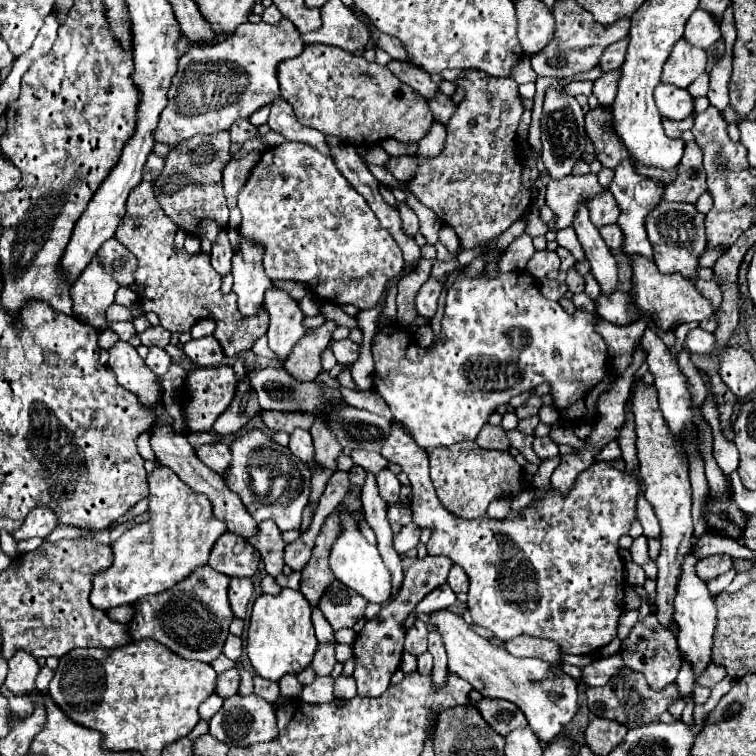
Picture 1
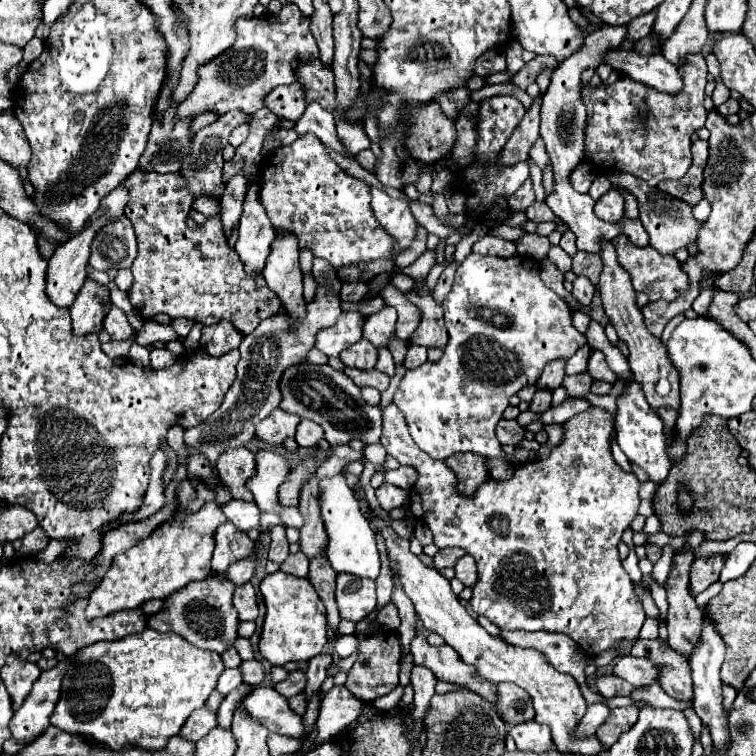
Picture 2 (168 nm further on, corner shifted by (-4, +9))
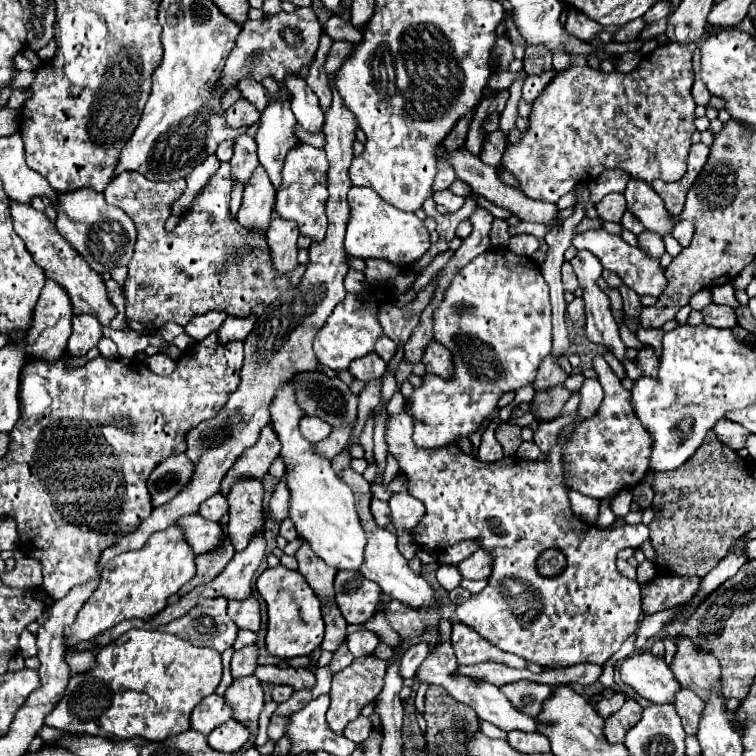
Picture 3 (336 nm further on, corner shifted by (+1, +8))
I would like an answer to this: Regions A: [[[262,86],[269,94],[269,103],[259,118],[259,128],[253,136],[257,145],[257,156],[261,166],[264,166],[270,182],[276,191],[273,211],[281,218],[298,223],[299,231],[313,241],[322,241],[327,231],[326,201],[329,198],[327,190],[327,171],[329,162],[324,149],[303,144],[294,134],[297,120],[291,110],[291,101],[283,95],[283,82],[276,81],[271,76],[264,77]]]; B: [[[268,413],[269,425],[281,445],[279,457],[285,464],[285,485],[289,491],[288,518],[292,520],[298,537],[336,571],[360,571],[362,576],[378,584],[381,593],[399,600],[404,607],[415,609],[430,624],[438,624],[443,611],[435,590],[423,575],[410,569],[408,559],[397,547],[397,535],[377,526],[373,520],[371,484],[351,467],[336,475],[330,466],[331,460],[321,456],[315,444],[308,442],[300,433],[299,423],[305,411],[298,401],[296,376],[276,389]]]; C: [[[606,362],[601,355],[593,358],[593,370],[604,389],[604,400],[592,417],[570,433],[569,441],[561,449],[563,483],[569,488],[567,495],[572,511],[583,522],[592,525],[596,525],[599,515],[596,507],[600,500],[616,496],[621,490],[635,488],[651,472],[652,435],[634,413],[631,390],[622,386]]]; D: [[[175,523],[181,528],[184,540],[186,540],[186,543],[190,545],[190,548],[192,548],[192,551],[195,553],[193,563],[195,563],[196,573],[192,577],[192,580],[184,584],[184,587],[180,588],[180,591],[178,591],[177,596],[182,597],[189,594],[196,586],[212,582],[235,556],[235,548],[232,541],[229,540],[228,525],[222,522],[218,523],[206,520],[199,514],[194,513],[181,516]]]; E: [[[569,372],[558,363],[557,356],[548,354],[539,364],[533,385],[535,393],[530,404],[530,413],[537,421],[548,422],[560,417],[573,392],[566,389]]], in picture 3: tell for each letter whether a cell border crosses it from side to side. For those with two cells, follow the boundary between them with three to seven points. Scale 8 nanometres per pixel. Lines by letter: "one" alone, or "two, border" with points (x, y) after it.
A: two, border (300, 142), (285, 156), (280, 171), (278, 190)
B: two, border (339, 474), (354, 497), (357, 517), (365, 536), (363, 560), (359, 570)
C: two, border (569, 489), (574, 489), (599, 500)
D: two, border (219, 523), (223, 539), (214, 547), (195, 555)
E: two, border (564, 383), (558, 383), (535, 391)

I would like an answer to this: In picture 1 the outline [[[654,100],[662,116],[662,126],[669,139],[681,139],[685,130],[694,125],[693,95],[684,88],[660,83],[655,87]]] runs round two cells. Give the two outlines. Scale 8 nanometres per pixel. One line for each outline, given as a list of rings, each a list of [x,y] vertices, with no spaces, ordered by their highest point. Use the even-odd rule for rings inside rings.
[[[660,83],[655,87],[654,100],[662,118],[679,121],[695,115],[693,95],[687,89]]]
[[[690,115],[688,119],[679,121],[662,118],[663,130],[669,139],[681,139],[681,134],[683,134],[685,130],[692,130],[693,125],[694,115]]]

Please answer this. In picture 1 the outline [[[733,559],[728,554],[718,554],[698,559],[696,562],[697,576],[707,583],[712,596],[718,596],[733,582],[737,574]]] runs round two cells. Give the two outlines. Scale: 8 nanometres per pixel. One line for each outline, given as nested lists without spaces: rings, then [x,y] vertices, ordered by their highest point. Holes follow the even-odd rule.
[[[728,554],[711,555],[706,558],[698,559],[696,562],[696,573],[704,582],[728,572],[734,566],[734,558]]]
[[[732,566],[728,572],[724,572],[712,580],[708,580],[707,588],[709,593],[712,594],[712,596],[718,596],[719,593],[724,592],[725,589],[733,582],[733,578],[735,578],[736,574],[737,570],[735,569],[735,566]]]

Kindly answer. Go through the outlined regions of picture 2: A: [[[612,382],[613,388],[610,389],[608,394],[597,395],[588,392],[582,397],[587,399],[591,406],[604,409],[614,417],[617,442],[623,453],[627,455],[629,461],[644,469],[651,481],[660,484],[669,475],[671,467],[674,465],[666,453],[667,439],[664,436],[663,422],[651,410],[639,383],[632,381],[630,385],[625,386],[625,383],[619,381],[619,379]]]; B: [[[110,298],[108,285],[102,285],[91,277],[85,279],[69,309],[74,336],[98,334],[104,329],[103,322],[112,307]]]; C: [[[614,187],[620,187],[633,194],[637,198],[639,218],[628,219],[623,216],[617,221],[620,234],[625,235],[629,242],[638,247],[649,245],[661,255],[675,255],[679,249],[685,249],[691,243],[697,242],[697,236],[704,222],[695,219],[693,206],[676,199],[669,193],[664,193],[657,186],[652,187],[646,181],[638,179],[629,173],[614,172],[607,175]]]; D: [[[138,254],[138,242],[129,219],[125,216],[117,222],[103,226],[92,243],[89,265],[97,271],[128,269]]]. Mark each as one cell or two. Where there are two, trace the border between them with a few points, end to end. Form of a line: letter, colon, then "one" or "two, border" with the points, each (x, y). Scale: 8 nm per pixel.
A: two, border (626, 386), (616, 399), (615, 417)
B: one
C: two, border (638, 218), (648, 235), (649, 244)
D: one

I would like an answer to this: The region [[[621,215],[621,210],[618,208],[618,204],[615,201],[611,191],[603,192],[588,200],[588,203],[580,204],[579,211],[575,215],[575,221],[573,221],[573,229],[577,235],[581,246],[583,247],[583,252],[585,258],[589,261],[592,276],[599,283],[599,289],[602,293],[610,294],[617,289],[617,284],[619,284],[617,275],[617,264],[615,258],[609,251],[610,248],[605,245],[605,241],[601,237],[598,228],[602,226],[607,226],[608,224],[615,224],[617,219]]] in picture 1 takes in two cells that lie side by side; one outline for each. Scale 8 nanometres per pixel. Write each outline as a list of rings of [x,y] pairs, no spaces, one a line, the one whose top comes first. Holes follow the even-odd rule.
[[[611,191],[603,192],[588,200],[587,209],[589,209],[592,224],[597,228],[615,224],[621,215],[621,210]]]
[[[587,203],[580,204],[572,227],[583,247],[586,260],[591,264],[590,273],[599,283],[599,289],[602,293],[613,293],[619,284],[616,260],[598,228],[592,224]]]

